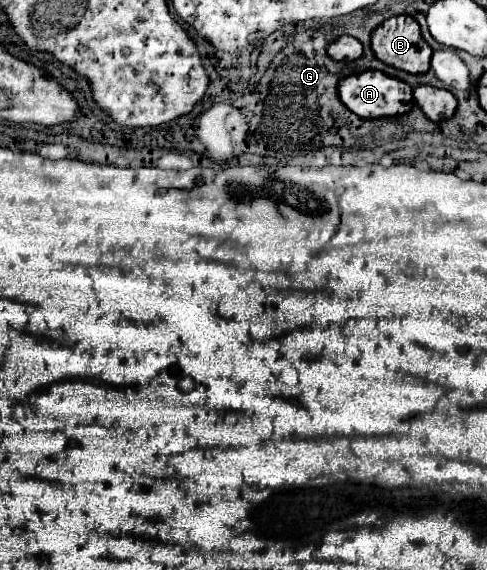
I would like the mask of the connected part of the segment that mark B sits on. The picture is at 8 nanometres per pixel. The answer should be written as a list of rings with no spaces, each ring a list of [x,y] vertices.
[[[393,16],[375,28],[371,36],[375,56],[409,74],[429,72],[431,46],[423,40],[419,24],[411,16]]]

